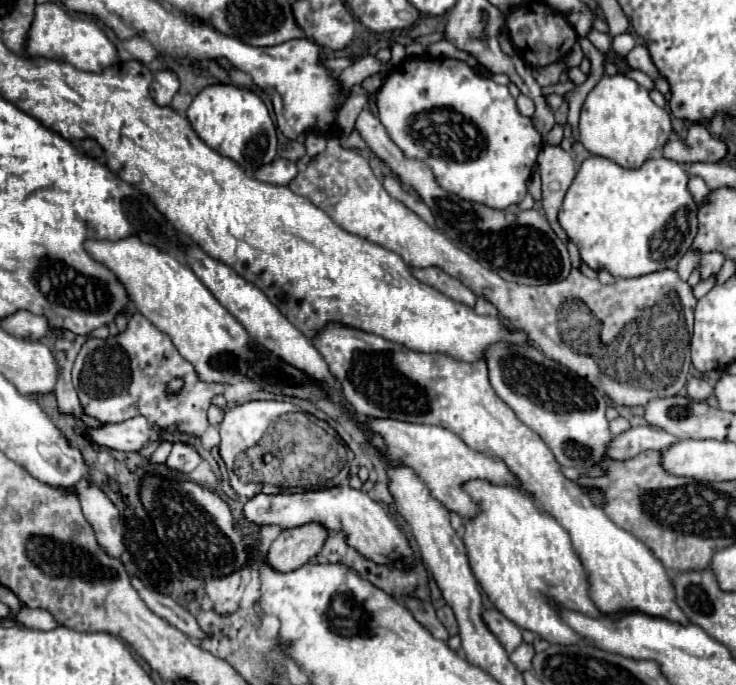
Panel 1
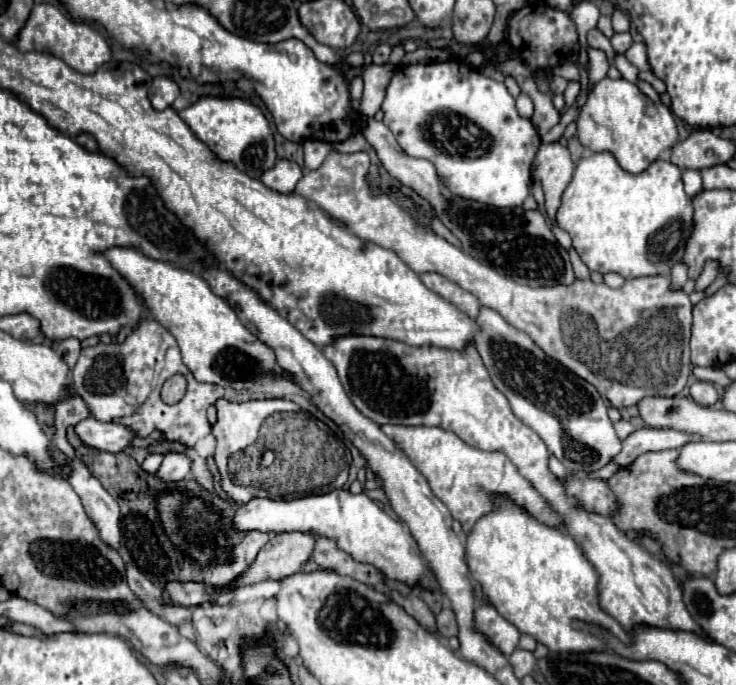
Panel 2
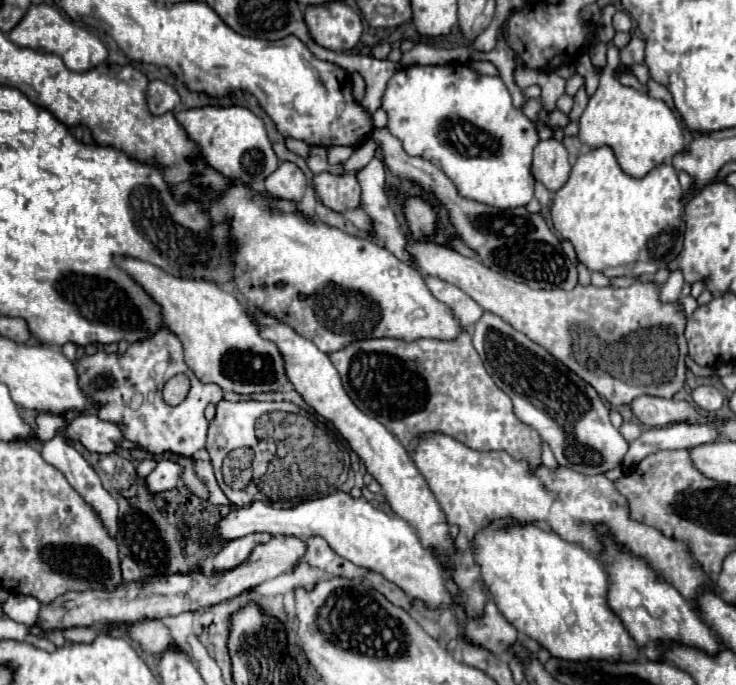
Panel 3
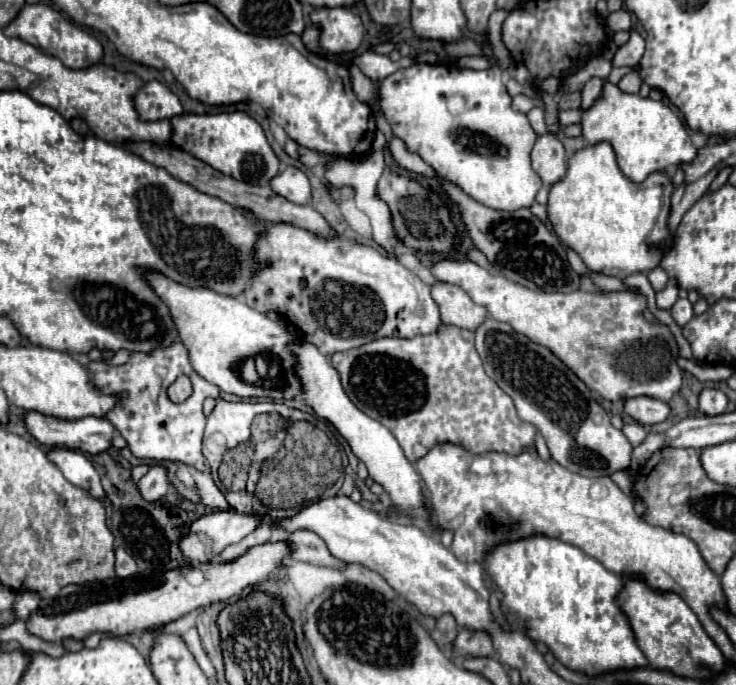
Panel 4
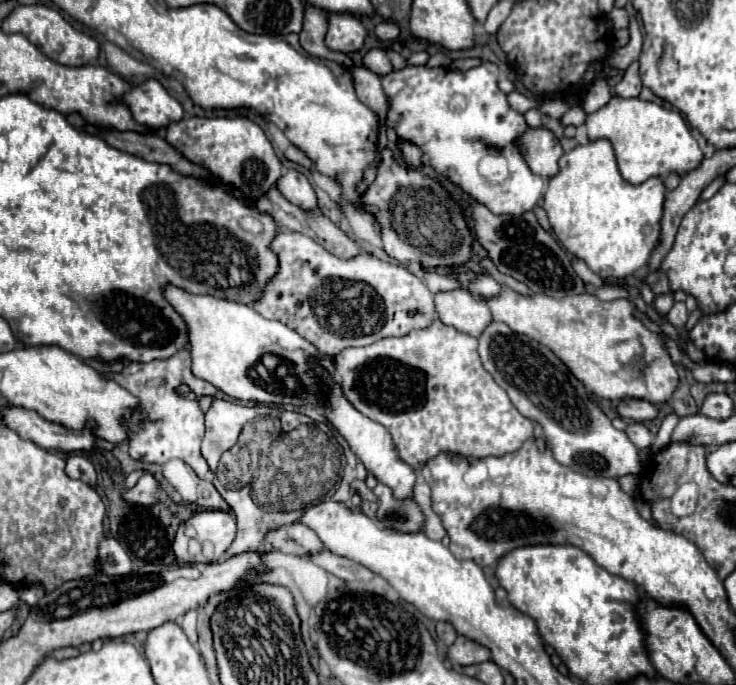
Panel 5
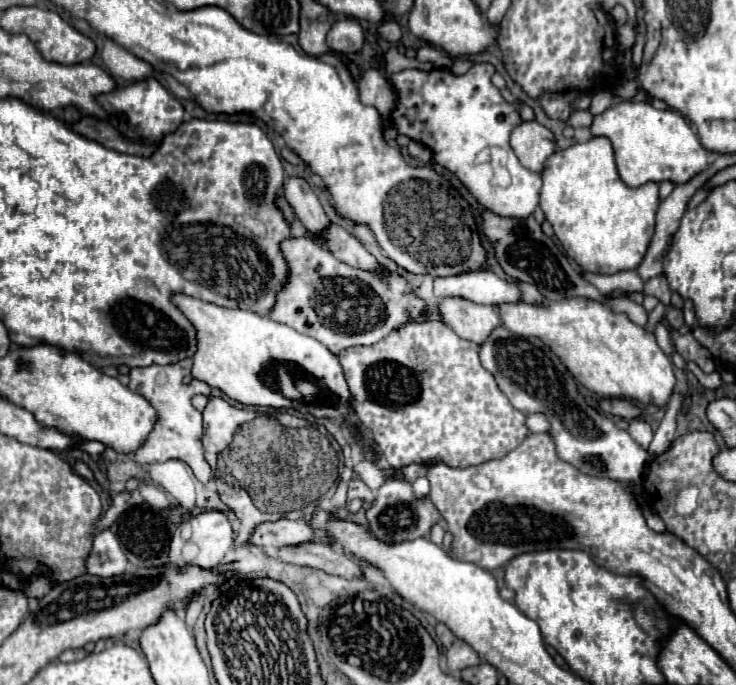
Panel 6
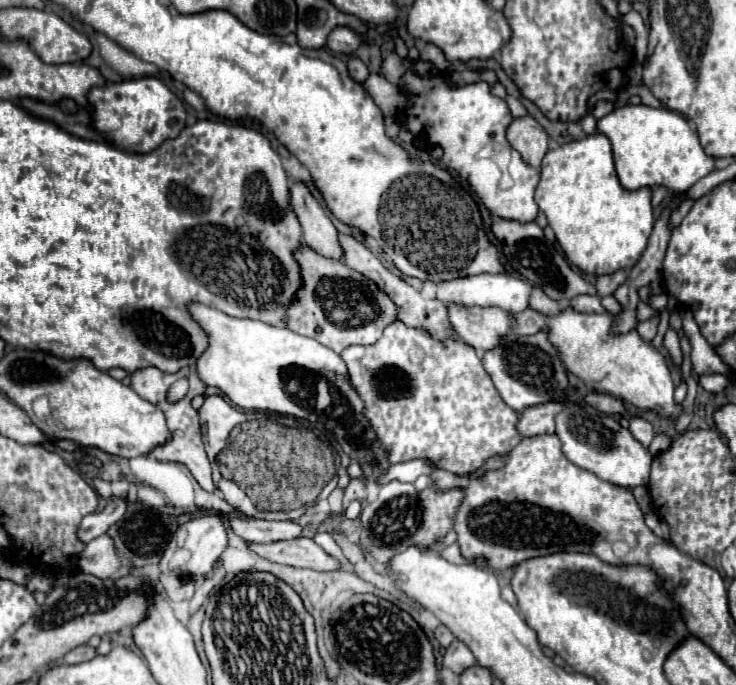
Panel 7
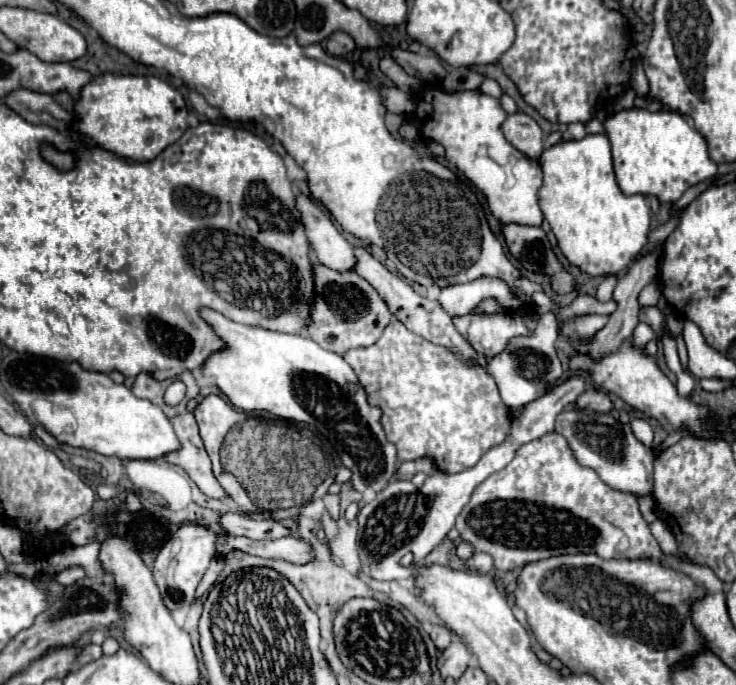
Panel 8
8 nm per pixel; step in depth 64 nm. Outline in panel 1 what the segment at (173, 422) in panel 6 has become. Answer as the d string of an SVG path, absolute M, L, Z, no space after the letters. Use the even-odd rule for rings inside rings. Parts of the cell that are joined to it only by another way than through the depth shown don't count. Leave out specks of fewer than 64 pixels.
M134 312L128 318L124 332L108 336L106 340L94 336L86 338L72 368L72 384L78 392L84 414L104 424L124 422L132 416L146 416L150 424L162 428L178 424L178 430L194 436L206 432L206 410L210 408L210 400L224 392L222 384L202 382L192 364L178 354L168 334L160 332L140 312ZM174 378L184 380L184 386L178 392L168 390L168 382Z

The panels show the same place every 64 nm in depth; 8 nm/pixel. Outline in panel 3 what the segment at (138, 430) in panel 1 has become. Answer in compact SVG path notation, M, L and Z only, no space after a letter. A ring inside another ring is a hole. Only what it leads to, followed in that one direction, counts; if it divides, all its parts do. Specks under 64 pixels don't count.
M84 414L66 424L66 438L82 442L90 452L110 454L122 444L124 434L118 424L104 422L96 414Z

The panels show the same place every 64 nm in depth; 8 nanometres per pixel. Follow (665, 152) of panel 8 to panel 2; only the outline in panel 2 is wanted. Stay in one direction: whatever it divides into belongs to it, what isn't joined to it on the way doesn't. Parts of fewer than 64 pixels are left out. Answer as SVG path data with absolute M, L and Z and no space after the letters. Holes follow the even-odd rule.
M602 78L586 98L576 120L578 140L592 152L610 152L616 162L632 174L646 170L664 150L670 150L678 142L678 130L670 108L654 104L636 84L618 78Z

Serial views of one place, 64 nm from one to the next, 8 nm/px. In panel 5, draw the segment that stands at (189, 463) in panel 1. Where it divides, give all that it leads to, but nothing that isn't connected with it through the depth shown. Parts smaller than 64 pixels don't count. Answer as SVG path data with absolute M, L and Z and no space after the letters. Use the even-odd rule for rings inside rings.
M146 472L138 480L138 484L134 488L130 488L130 490L124 492L124 500L126 502L134 502L134 504L146 504L146 506L150 506L150 504L158 502L160 494L162 494L162 490L160 490L158 480L154 478L154 474Z

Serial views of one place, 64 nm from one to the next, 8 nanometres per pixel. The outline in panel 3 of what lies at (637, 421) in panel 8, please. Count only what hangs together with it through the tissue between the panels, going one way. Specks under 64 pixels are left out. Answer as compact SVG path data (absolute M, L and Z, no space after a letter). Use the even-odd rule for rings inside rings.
M624 422L620 428L618 428L618 432L628 440L628 442L632 442L632 440L636 440L638 436L640 436L640 432L642 432L642 428L638 426L638 424L632 424L632 422Z

